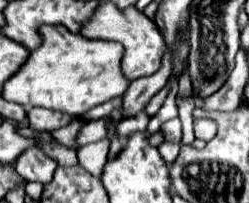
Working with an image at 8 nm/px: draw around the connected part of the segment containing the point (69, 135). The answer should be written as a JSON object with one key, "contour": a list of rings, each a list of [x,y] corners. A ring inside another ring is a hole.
{"contour":[[[74,117],[68,125],[64,125],[64,127],[60,127],[60,129],[56,129],[56,131],[52,131],[50,135],[52,135],[52,139],[54,141],[58,141],[60,145],[64,145],[64,147],[70,147],[70,149],[78,149],[78,143],[76,143],[76,137],[78,137],[78,133],[80,133],[80,129],[84,127],[84,119],[80,119],[80,117]]]}

